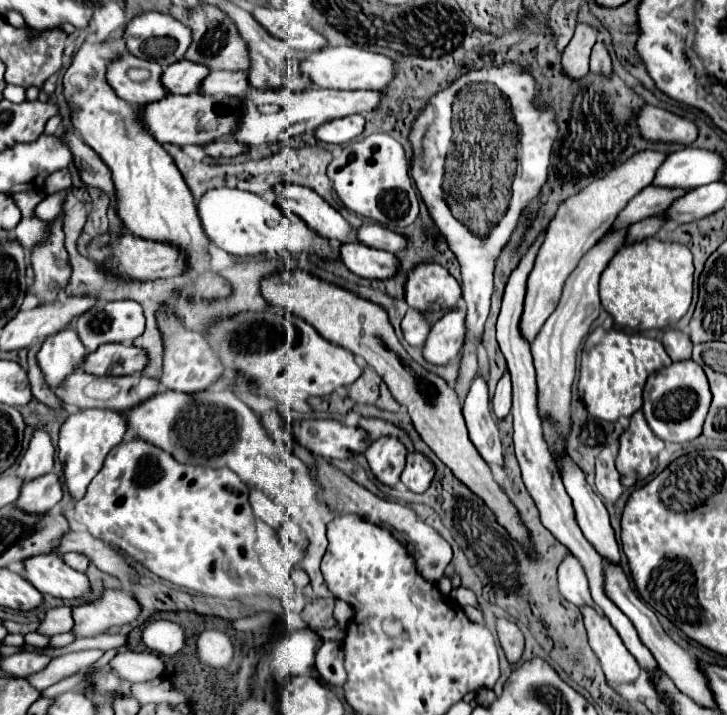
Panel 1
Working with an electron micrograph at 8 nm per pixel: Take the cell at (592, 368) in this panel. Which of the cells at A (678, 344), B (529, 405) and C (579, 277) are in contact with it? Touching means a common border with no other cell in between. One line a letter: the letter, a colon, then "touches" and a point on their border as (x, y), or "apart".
A: touches (666, 351)
B: apart
C: touches (583, 342)

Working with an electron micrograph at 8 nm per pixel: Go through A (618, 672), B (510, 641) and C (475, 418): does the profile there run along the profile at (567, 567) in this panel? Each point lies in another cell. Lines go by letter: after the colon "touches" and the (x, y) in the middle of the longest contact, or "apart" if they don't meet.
A: touches (587, 605)
B: apart
C: apart

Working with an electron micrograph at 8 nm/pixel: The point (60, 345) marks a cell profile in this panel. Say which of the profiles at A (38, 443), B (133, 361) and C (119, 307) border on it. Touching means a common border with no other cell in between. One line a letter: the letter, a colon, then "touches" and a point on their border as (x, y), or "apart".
A: apart
B: touches (81, 361)
C: touches (80, 339)

